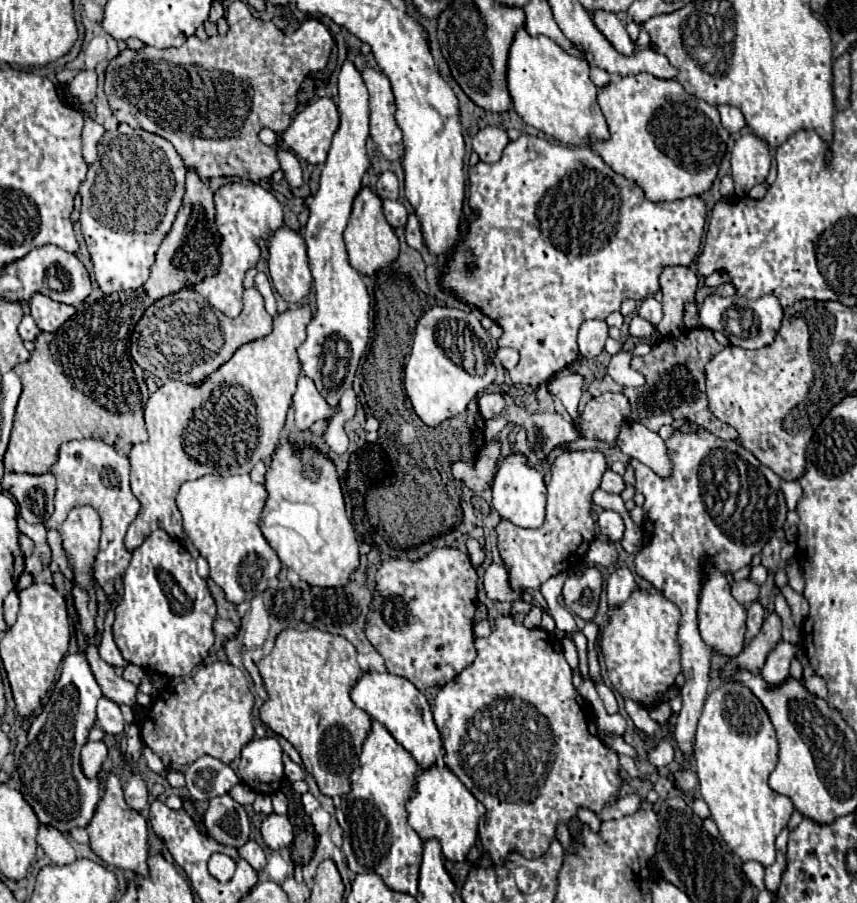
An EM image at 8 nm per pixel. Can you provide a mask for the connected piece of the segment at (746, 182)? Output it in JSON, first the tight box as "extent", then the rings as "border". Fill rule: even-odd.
{"extent":[732,136,770,196],"border":[[[740,136],[732,148],[732,180],[736,196],[748,194],[750,188],[762,184],[770,170],[770,152],[758,136]]]}

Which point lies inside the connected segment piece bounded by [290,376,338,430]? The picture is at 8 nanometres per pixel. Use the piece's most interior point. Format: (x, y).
(308, 405)

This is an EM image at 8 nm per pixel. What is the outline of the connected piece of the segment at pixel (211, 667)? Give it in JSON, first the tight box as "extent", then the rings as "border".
{"extent":[142,662,254,772],"border":[[[224,662],[206,664],[152,702],[150,712],[142,722],[142,740],[162,758],[168,770],[186,772],[202,754],[228,764],[238,758],[240,750],[254,738],[252,708],[254,696],[242,670]]]}

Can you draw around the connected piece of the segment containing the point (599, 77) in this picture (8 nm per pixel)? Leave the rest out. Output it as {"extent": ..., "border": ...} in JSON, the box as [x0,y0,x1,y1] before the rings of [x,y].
{"extent":[590,66,610,88],"border":[[[592,66],[592,68],[590,68],[590,80],[592,80],[598,88],[604,88],[604,86],[610,82],[610,74],[608,74],[606,70],[602,70],[602,68]]]}

